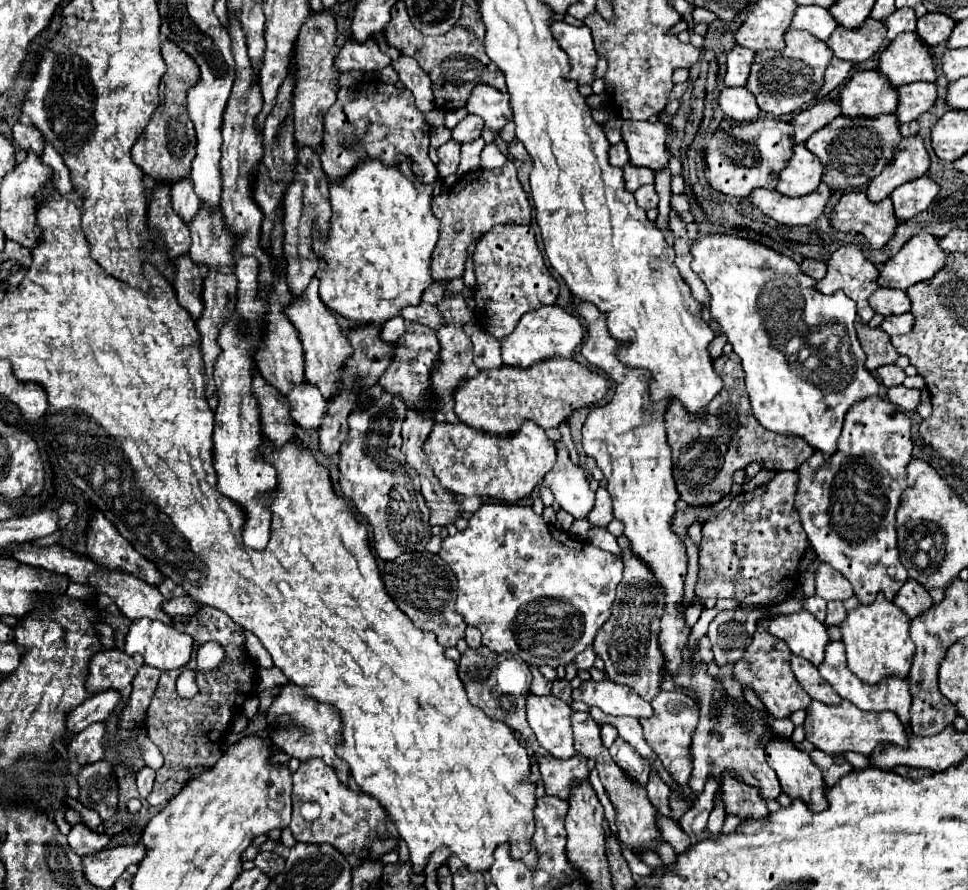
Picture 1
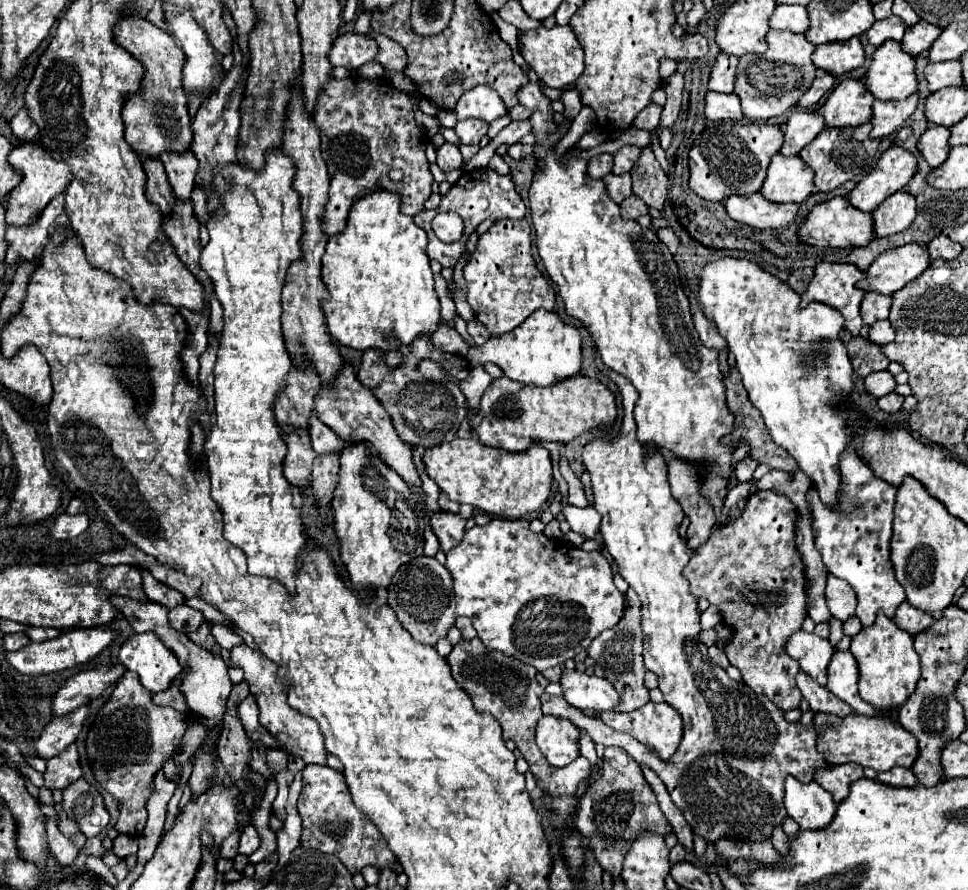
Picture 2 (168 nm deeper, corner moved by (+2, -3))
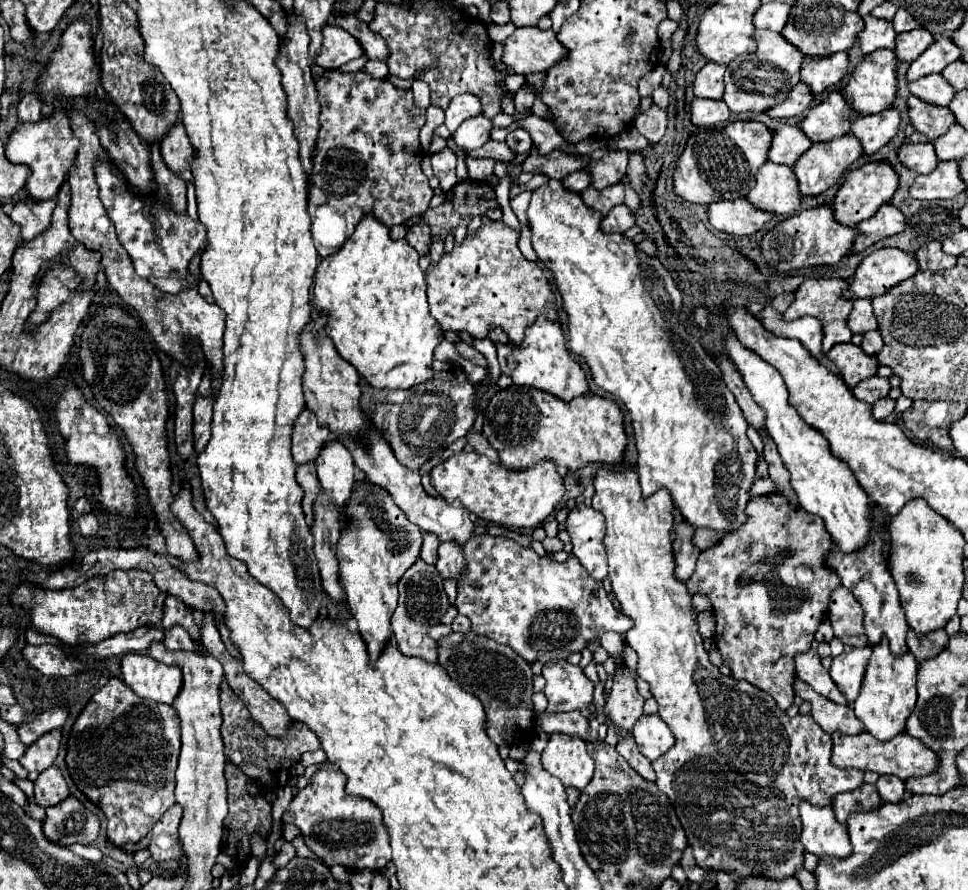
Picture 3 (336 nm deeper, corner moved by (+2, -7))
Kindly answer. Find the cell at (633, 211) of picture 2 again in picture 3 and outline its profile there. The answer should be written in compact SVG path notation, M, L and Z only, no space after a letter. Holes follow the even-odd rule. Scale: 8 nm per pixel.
M627 205L613 207L611 213L603 219L603 231L607 233L625 233L633 225L635 225L635 215Z

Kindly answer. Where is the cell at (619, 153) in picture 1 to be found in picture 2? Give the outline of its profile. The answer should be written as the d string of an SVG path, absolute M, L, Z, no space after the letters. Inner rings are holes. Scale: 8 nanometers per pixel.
M609 153L597 155L597 157L593 157L589 161L589 165L587 165L587 177L601 179L607 173L611 173L611 155Z

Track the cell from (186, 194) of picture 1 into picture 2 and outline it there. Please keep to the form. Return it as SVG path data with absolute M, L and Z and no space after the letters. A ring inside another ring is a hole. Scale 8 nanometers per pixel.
M191 149L183 151L183 153L163 153L159 155L159 159L165 165L169 183L175 191L175 195L183 201L189 199L191 191L193 191L193 181L195 181L195 173L197 173L197 159L191 153Z

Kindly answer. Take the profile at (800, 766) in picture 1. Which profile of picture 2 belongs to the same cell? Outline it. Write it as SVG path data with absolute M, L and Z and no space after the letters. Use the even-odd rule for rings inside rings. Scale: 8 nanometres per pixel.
M787 779L785 783L785 809L789 817L797 821L801 829L823 829L833 821L837 805L829 791L819 787L819 783L799 783Z

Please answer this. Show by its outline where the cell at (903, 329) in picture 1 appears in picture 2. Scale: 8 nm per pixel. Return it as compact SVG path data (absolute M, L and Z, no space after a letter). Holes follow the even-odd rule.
M887 319L871 325L871 331L869 331L869 341L871 343L885 345L885 343L891 343L893 337L895 337L895 331L893 331L893 327L891 327L891 323Z

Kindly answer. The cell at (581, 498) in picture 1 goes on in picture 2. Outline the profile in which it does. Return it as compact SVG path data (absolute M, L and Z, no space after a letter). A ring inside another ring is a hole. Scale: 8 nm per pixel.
M567 505L563 511L567 523L571 525L571 531L583 535L585 539L595 539L599 535L599 523L601 523L601 515L593 509L593 507L573 507Z

